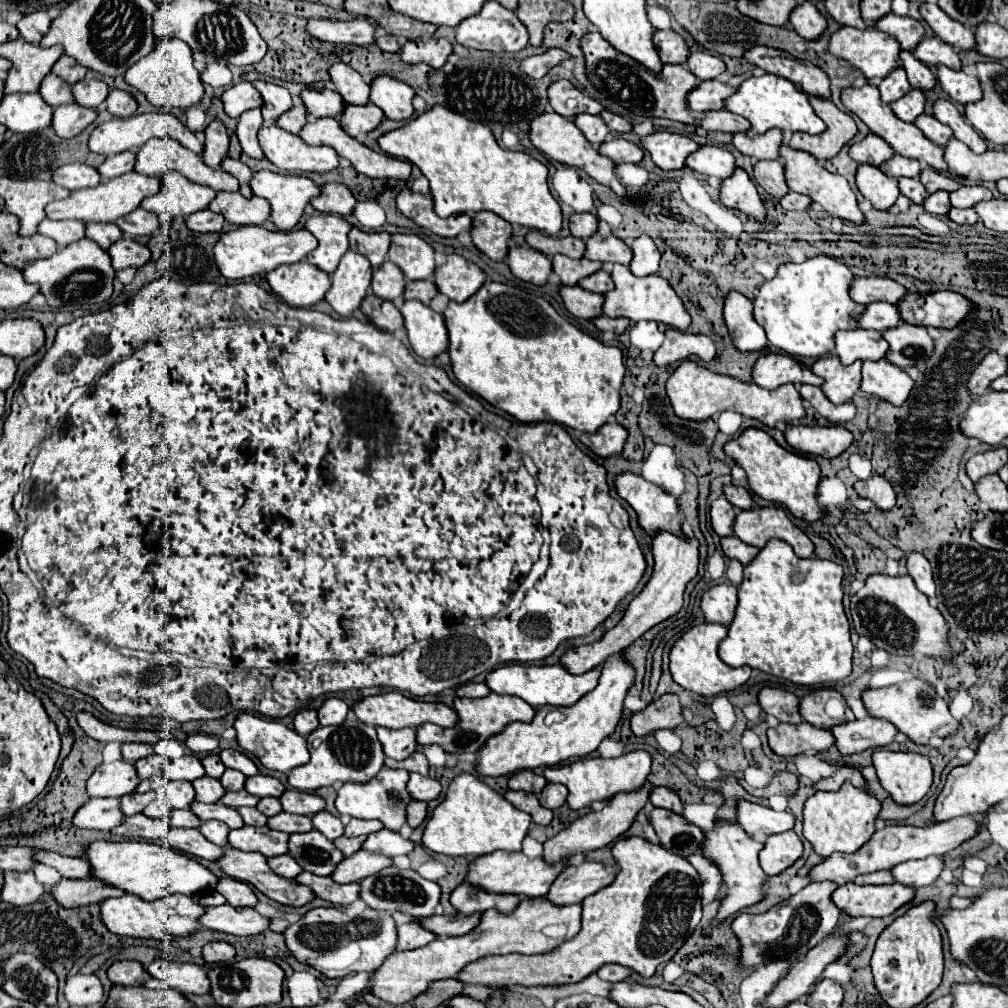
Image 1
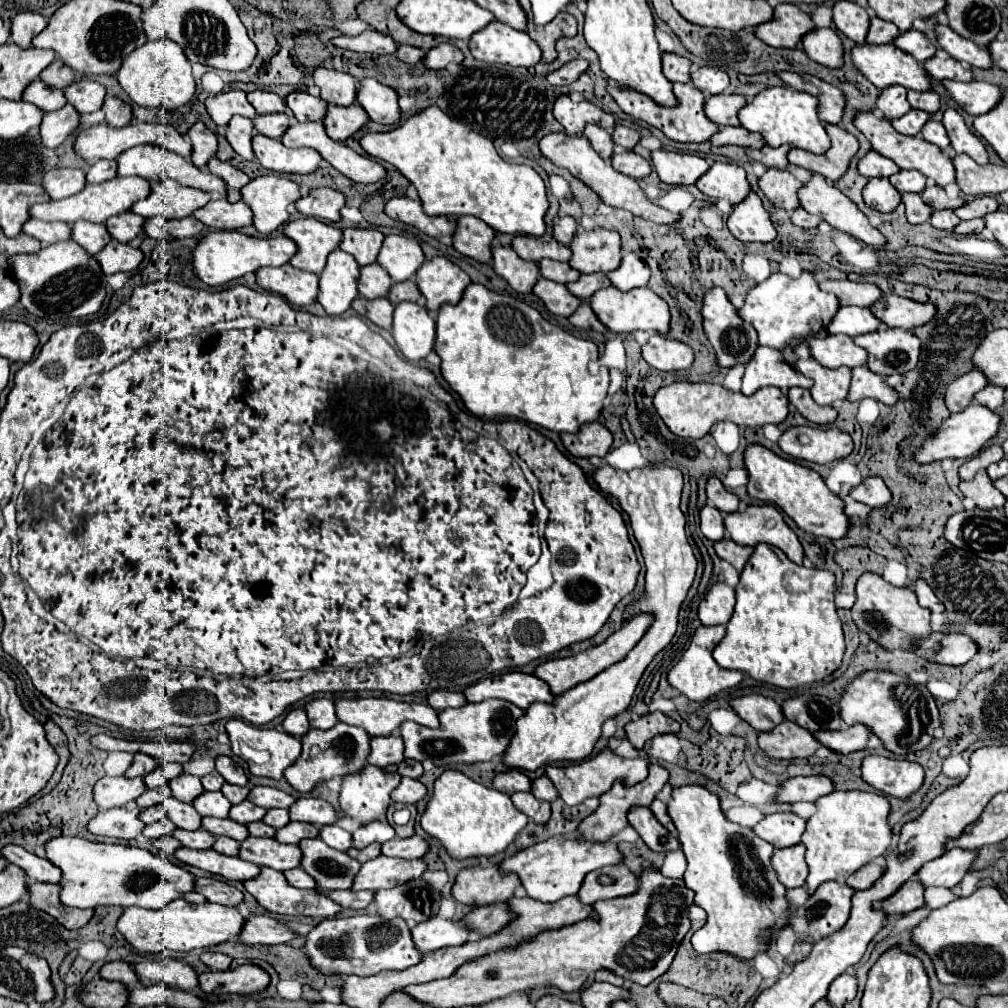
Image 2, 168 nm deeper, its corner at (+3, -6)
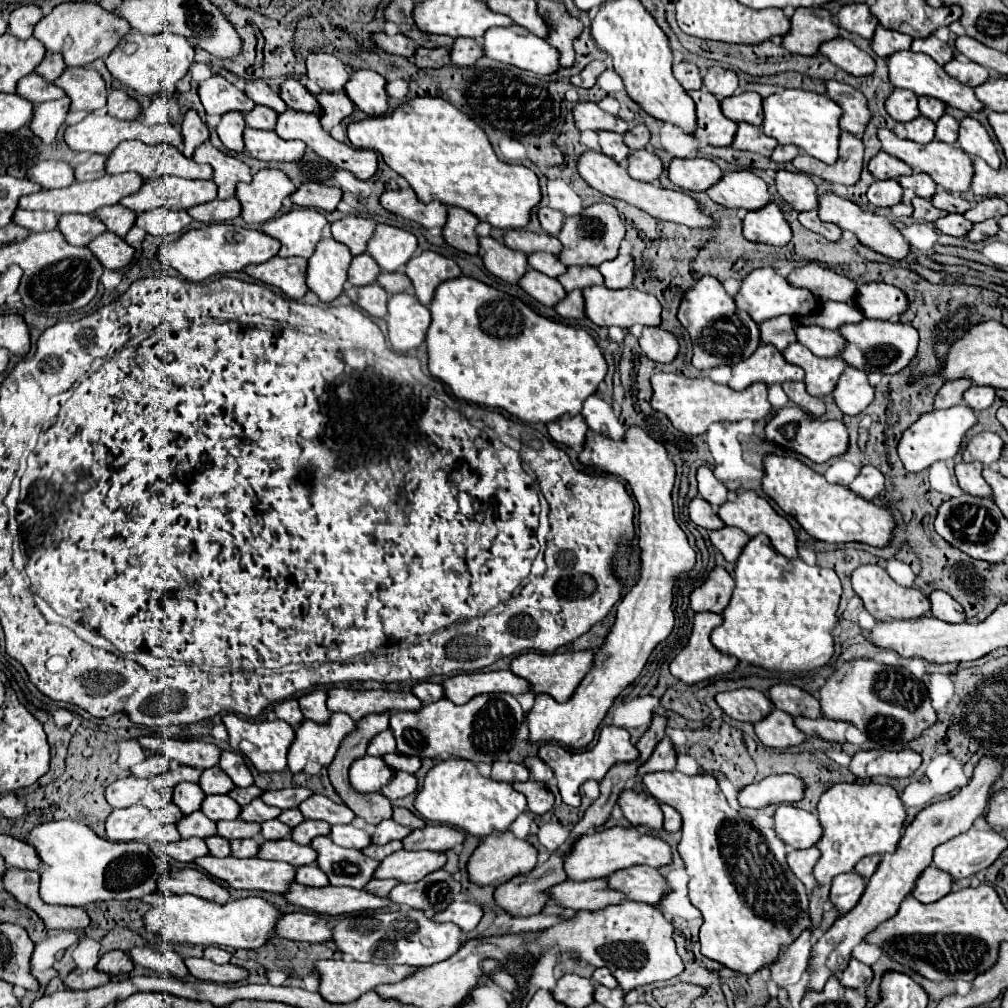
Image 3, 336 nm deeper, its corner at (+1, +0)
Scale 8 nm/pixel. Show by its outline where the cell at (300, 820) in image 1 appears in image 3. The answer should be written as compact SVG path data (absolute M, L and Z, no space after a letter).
M304 819L298 827L292 829L290 839L300 843L300 845L308 845L314 837L328 835L328 833L330 833L330 825L326 821L308 821L308 819Z

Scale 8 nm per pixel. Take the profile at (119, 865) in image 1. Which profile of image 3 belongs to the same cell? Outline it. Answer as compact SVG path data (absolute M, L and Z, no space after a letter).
M70 819L42 823L26 841L46 863L40 881L40 897L48 905L84 907L106 899L142 899L158 891L158 879L168 871L168 865L156 857L148 845L100 839L84 823Z

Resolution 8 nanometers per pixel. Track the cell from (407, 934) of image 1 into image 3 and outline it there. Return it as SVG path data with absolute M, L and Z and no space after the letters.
M454 901L450 903L444 911L436 913L432 917L434 923L454 923L462 929L462 933L470 933L478 921L480 921L480 907L474 905L474 903L468 903L468 901Z

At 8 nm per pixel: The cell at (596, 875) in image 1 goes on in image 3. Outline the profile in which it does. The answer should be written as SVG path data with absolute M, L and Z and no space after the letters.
M634 865L628 869L614 871L606 877L606 883L608 889L624 893L626 899L646 903L658 903L664 893L672 891L664 877L648 865Z

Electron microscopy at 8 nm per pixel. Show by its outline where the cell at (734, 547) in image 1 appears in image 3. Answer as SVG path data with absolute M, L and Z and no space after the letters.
M722 527L718 531L710 531L710 541L724 555L726 561L736 563L738 557L740 557L740 551L750 541L750 537L742 529Z

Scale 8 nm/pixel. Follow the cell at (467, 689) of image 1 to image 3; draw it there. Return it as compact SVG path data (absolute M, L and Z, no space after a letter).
M422 681L422 683L416 683L412 693L424 703L424 705L430 705L438 699L444 699L444 687L438 685L438 683L432 683L432 681Z

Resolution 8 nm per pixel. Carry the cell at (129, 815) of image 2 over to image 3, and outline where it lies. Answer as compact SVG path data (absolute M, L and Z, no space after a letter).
M140 803L124 809L114 809L106 819L106 835L110 841L142 841L152 829L152 813Z

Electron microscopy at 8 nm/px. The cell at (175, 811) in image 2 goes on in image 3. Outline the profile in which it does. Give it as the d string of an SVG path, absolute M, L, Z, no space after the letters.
M196 811L192 815L184 815L178 823L176 823L178 831L182 837L210 837L210 835L216 835L216 823L206 819L204 813Z

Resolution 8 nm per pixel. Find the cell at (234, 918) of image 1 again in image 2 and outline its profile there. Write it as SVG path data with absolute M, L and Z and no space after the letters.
M250 915L246 919L242 933L238 935L238 941L248 945L278 945L278 943L290 943L296 933L282 921L276 921L268 915Z

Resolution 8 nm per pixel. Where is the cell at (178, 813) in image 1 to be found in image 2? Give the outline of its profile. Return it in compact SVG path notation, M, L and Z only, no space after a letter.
M176 829L172 835L188 849L212 849L212 841L216 839L212 833L208 833L204 829L198 829L198 831Z

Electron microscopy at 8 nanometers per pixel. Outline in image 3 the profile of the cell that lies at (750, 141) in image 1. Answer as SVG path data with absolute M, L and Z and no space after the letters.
M778 145L772 153L772 161L786 163L786 161L792 161L798 153L800 153L800 149L796 145Z

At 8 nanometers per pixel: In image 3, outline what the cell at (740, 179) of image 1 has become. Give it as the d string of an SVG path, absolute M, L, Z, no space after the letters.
M768 203L762 209L748 211L742 221L742 233L748 241L762 241L776 247L786 245L792 237L792 231L776 203Z

